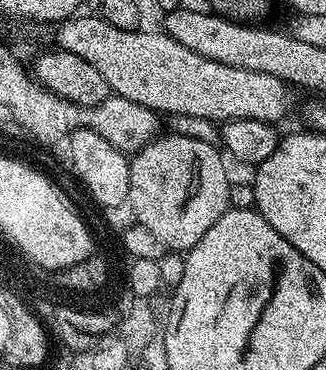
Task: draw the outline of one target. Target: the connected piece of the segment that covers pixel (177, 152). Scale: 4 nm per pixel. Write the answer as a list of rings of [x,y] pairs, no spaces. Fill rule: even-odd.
[[[171,133],[156,137],[140,153],[136,153],[130,158],[127,205],[129,210],[131,209],[132,215],[135,216],[132,218],[138,224],[149,227],[149,231],[153,231],[153,235],[158,235],[161,243],[165,243],[168,250],[192,249],[201,239],[201,235],[205,235],[205,231],[209,231],[209,227],[213,227],[213,223],[217,223],[217,219],[221,219],[221,215],[225,215],[232,204],[233,188],[225,179],[222,163],[224,154],[215,148],[216,146],[210,142],[189,139],[179,133]]]

